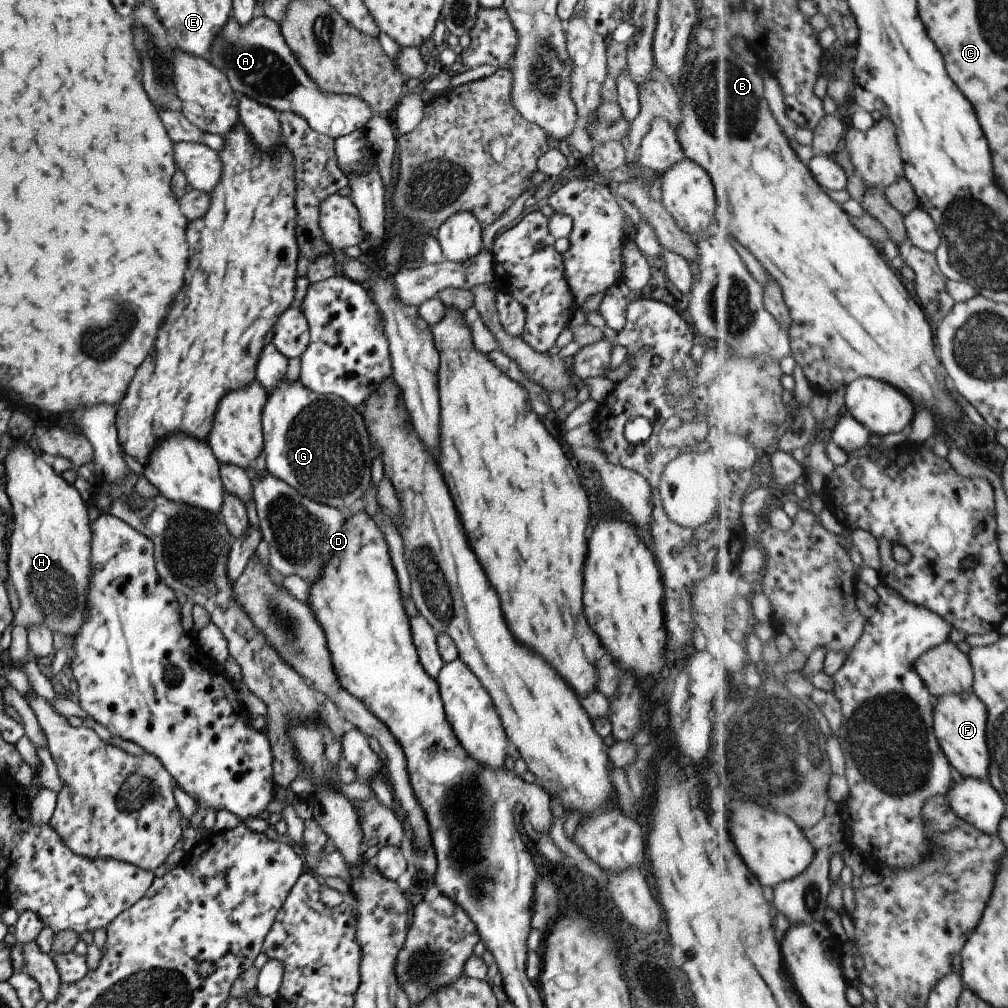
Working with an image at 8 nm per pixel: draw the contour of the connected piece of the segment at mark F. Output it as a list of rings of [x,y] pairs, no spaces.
[[[976,692],[946,694],[936,701],[935,729],[950,762],[965,778],[991,778],[992,750],[988,740],[989,707]]]

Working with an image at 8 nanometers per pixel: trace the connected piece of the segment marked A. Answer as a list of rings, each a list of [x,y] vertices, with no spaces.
[[[257,13],[246,26],[240,26],[238,20],[231,15],[226,26],[214,38],[208,52],[210,64],[226,75],[234,92],[240,92],[278,114],[298,114],[318,134],[337,139],[354,130],[364,130],[364,124],[375,114],[360,98],[322,92],[298,64],[282,36],[281,26],[262,14]]]

